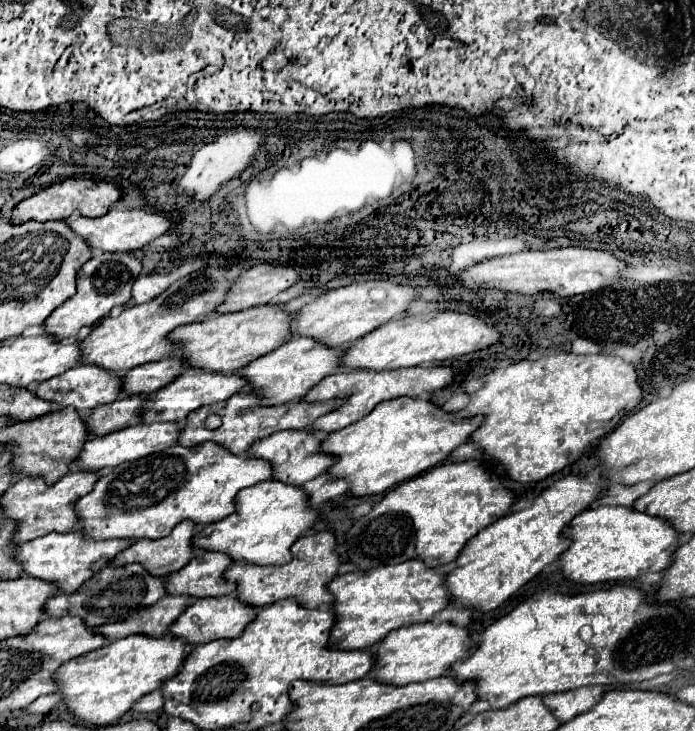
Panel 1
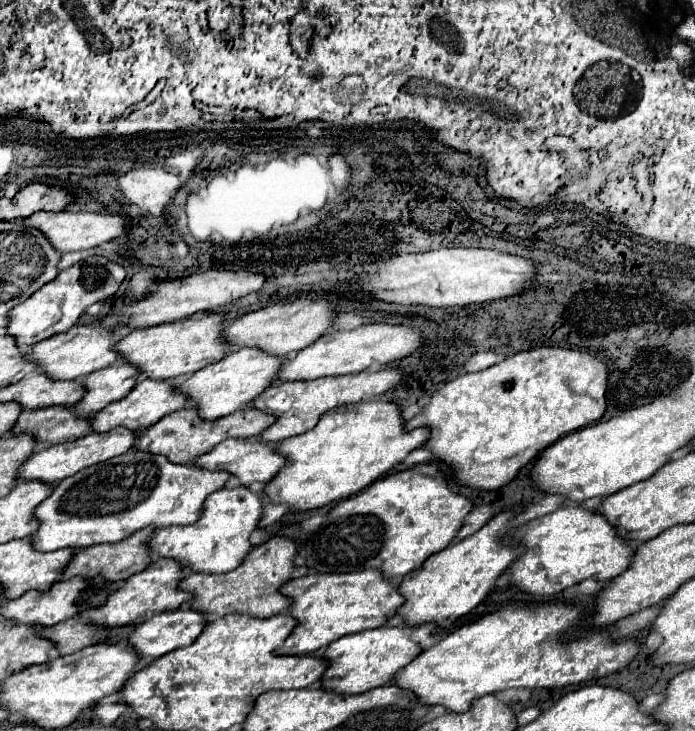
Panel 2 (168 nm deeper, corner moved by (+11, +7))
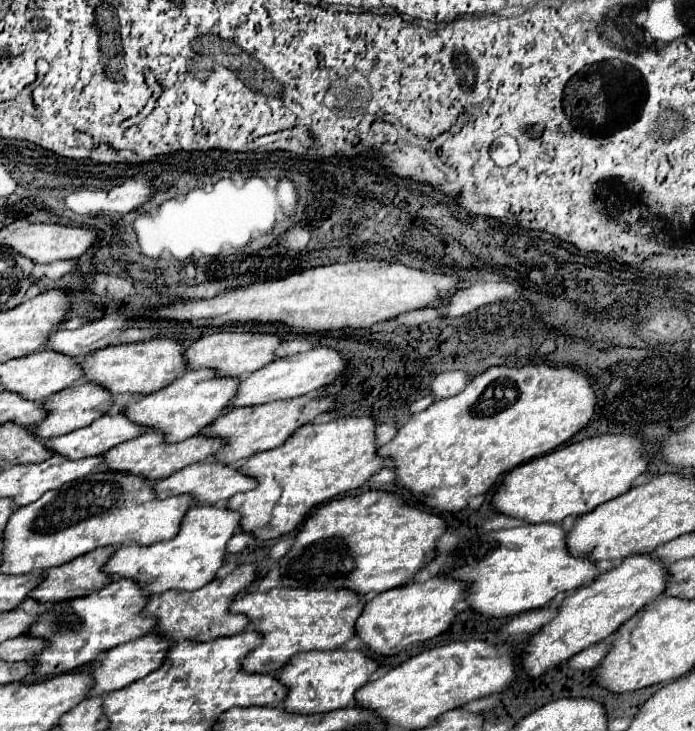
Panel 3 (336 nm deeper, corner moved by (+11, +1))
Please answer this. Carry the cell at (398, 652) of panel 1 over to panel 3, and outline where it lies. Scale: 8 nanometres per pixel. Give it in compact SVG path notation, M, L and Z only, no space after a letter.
M360 649L300 653L292 657L292 661L282 671L278 671L280 681L284 681L284 685L290 687L290 693L284 699L284 707L296 713L326 713L354 705L354 693L370 681L378 667L380 663Z

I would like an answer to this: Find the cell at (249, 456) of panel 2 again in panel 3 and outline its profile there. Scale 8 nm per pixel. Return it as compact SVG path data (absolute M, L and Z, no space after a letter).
M210 459L210 461L198 461L198 463L192 463L184 469L180 469L178 473L166 477L166 479L160 479L156 483L156 491L158 491L158 497L164 499L164 497L170 497L170 495L180 495L180 493L190 493L194 497L196 503L224 503L224 499L230 499L232 495L240 493L240 491L250 491L258 485L258 481L254 477L246 477L244 473L240 473L236 467L230 467L226 463L220 463L216 459Z

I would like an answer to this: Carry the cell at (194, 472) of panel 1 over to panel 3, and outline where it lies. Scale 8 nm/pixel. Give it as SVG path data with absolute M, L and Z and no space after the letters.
M96 471L88 477L82 477L78 481L72 481L68 485L62 485L60 489L54 489L52 493L44 493L38 501L32 505L20 507L12 513L8 521L8 529L4 533L4 549L2 549L2 571L4 573L32 573L32 571L46 571L50 567L64 565L80 555L86 555L98 547L106 545L124 545L124 543L138 543L138 545L150 545L156 541L166 541L178 535L180 521L188 513L188 509L194 505L192 495L184 493L178 497L166 497L160 499L154 491L154 481L140 475L130 475L122 471Z

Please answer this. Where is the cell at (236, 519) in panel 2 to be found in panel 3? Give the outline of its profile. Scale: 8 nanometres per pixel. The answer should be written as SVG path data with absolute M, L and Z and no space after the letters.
M194 505L184 515L180 533L174 539L152 545L124 545L110 557L104 571L114 577L122 575L140 581L150 595L164 593L168 589L196 591L208 585L224 565L226 543L240 531L240 519L238 511L224 505Z

